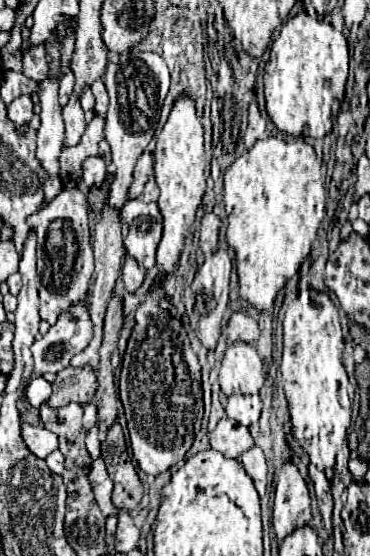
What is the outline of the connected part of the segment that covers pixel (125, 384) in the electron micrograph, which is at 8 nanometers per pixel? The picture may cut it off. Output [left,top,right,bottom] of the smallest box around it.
[120,281,204,477]

